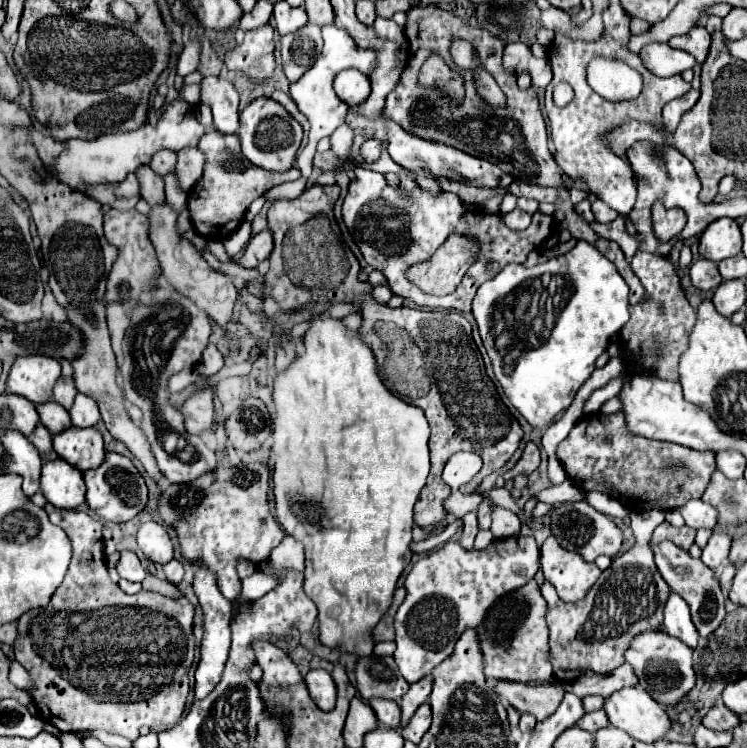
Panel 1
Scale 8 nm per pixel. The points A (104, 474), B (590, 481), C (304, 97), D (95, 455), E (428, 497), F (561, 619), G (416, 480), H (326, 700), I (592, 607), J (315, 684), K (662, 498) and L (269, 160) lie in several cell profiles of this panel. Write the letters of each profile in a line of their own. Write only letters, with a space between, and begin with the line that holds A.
A
B K
C
D
E
F I
G
H J
L

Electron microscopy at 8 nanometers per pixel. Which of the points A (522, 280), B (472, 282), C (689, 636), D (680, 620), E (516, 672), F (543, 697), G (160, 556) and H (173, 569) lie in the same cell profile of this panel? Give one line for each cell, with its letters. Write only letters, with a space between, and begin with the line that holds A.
A
B
C D
E
F
G
H

